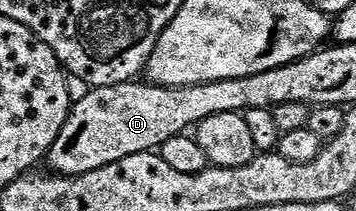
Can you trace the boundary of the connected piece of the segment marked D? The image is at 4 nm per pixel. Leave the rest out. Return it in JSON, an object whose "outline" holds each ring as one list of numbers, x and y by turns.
{"outline":[[280,68,237,80,190,84,186,88,127,82,85,91,85,96,73,103,68,121,48,151,46,164,52,167,53,173,62,176,90,174,119,159,130,158,130,154,141,154,152,146,187,133,214,114,243,113,248,110,244,108,272,108,275,104,288,106,288,94,286,88,278,86,278,74]]}

